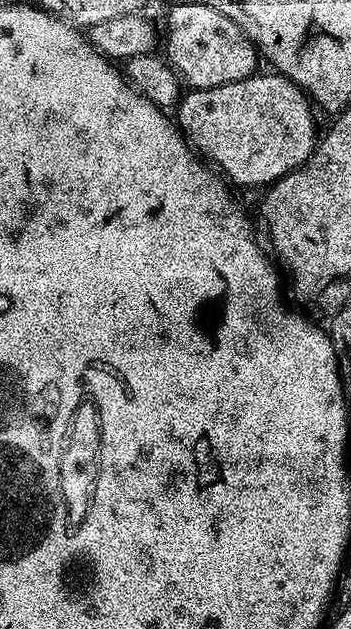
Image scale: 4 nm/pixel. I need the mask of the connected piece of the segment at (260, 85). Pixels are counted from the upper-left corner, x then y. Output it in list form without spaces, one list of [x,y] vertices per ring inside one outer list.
[[[259,71],[253,77],[245,77],[239,81],[224,83],[220,87],[212,87],[211,89],[190,89],[176,106],[176,114],[178,113],[178,117],[176,116],[176,125],[177,128],[181,129],[182,136],[189,140],[199,157],[209,162],[234,187],[237,187],[237,185],[262,185],[261,187],[269,187],[275,181],[279,181],[284,174],[290,173],[293,169],[298,168],[299,165],[304,164],[310,158],[311,153],[314,152],[316,144],[316,136],[314,137],[315,106],[312,104],[310,98],[307,97],[306,92],[295,81],[289,81],[288,78],[282,76],[277,71],[269,72]]]

